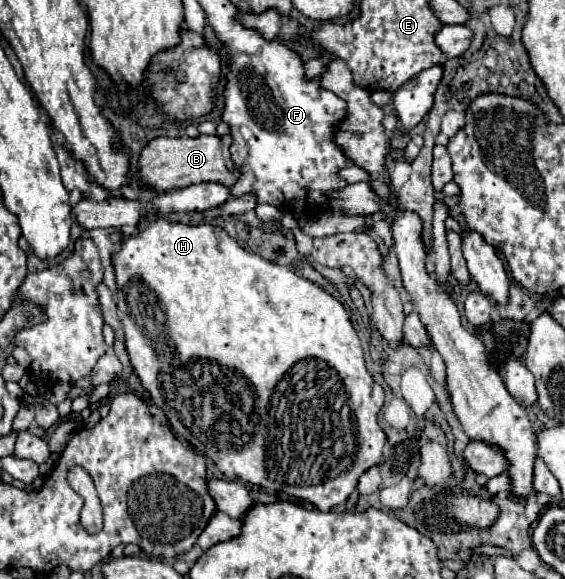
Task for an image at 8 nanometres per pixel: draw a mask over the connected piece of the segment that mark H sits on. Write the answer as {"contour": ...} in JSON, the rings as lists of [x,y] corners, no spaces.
{"contour":[[[166,219],[146,221],[136,235],[128,235],[122,239],[120,249],[112,257],[112,267],[116,275],[116,305],[126,333],[126,351],[132,357],[132,367],[140,377],[142,387],[150,393],[152,401],[166,413],[168,423],[172,425],[176,435],[188,441],[200,455],[212,459],[228,479],[240,479],[244,483],[260,485],[262,489],[276,493],[280,491],[288,497],[308,501],[320,511],[330,511],[336,505],[346,503],[346,499],[356,489],[358,479],[370,467],[382,463],[382,447],[388,437],[378,425],[378,413],[384,405],[386,393],[366,369],[362,343],[350,323],[344,305],[326,289],[296,275],[288,267],[276,265],[256,253],[246,251],[222,227],[214,227],[208,223],[186,225],[170,223]]]}

